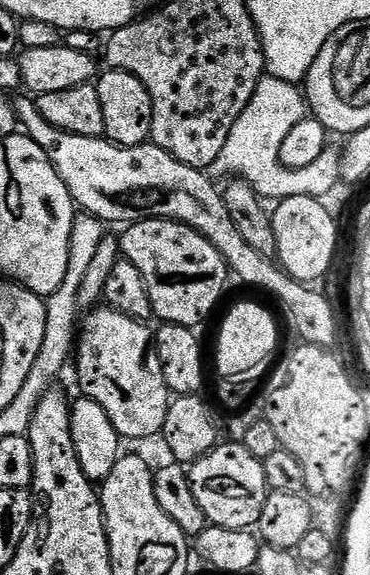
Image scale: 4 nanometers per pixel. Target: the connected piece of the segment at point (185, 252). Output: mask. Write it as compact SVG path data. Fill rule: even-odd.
M143 218L123 230L121 257L140 272L140 280L148 288L153 317L162 324L198 328L217 308L226 290L228 269L220 252L200 231L171 218Z

